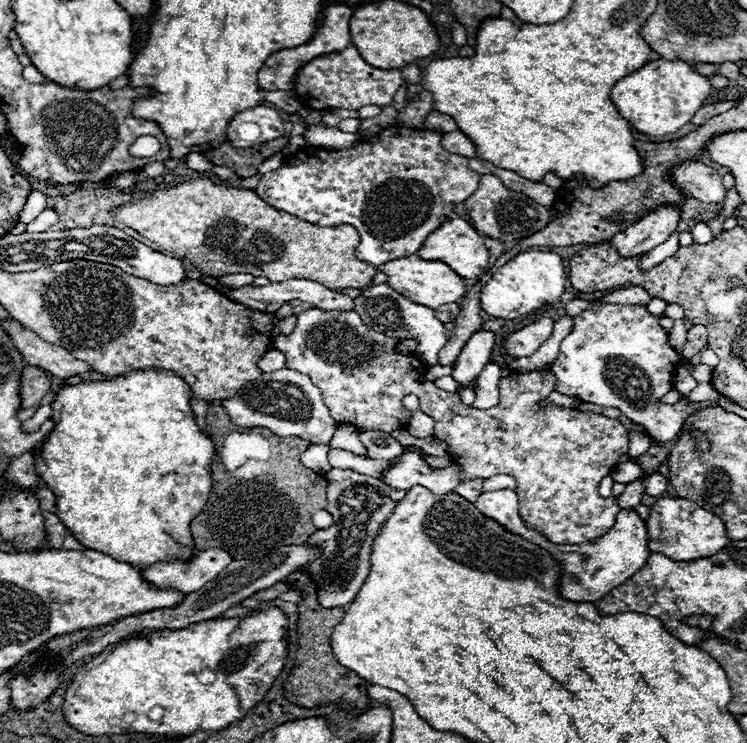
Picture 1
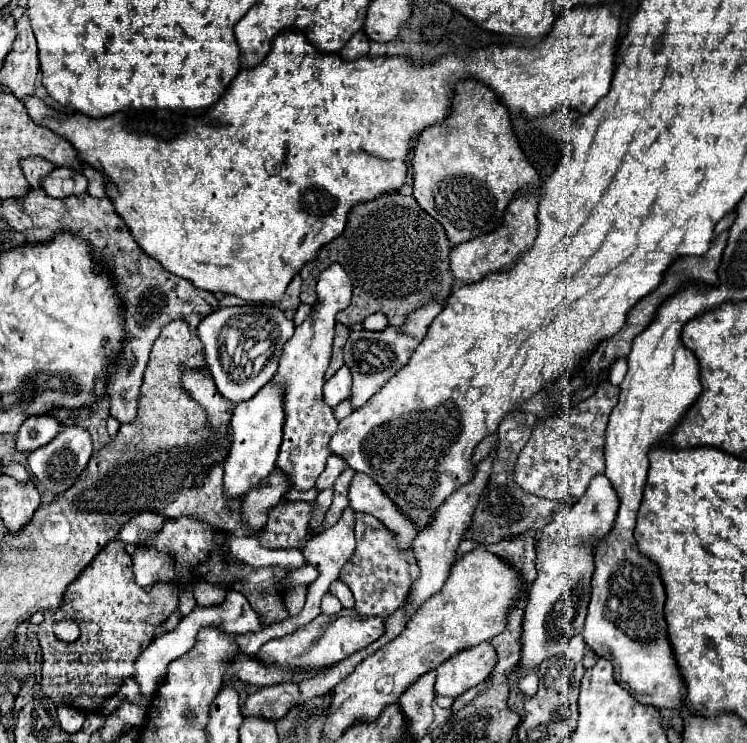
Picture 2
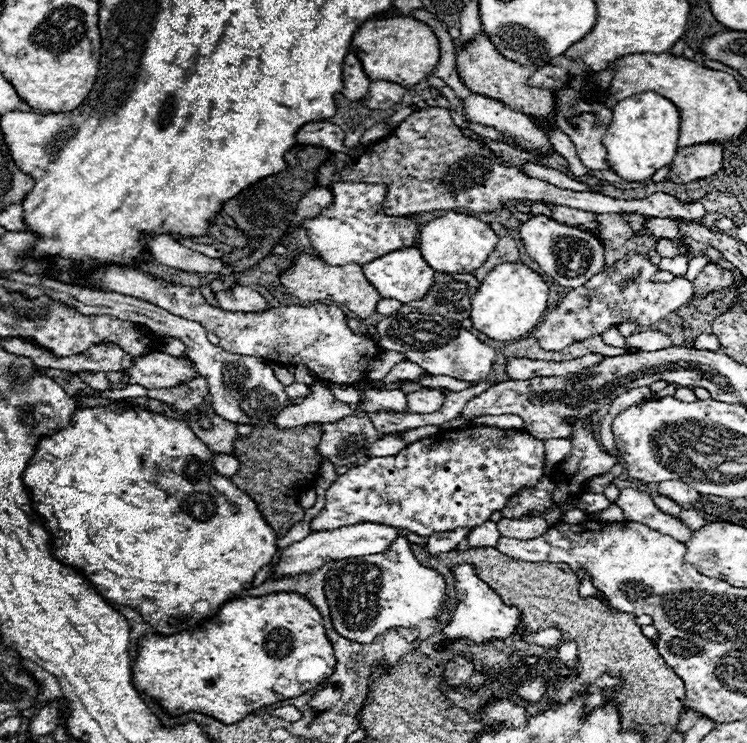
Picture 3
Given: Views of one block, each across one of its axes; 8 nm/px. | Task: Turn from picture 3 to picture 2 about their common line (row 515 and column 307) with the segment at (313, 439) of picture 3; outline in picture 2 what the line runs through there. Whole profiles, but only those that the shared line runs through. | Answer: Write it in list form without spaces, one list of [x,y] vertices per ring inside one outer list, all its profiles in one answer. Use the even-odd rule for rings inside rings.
[[[384,194],[372,202],[364,202],[352,208],[350,216],[348,216],[348,226],[342,232],[342,236],[338,236],[336,240],[332,240],[330,244],[322,246],[318,256],[310,262],[306,262],[300,270],[300,276],[304,278],[302,282],[302,294],[300,300],[304,304],[316,304],[316,280],[318,274],[338,262],[348,276],[352,278],[352,302],[350,308],[340,310],[340,322],[348,328],[356,328],[358,324],[362,324],[366,320],[366,316],[382,312],[392,328],[402,328],[406,324],[408,314],[412,314],[414,310],[422,308],[426,302],[438,300],[442,306],[446,304],[448,294],[452,292],[452,284],[454,278],[450,274],[448,268],[448,254],[452,250],[452,244],[448,242],[444,228],[438,220],[434,220],[430,214],[426,214],[418,202],[414,200],[414,196],[404,196],[404,194]]]

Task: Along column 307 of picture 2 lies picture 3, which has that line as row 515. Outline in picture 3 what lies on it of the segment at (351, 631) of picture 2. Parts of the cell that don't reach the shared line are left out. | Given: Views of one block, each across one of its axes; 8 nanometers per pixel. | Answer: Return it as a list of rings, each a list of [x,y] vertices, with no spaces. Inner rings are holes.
[[[624,488],[620,490],[618,500],[614,502],[626,516],[628,522],[640,522],[646,524],[658,532],[664,532],[678,542],[688,542],[692,536],[692,530],[678,518],[668,516],[660,512],[652,500],[650,494],[634,490],[634,488]]]

